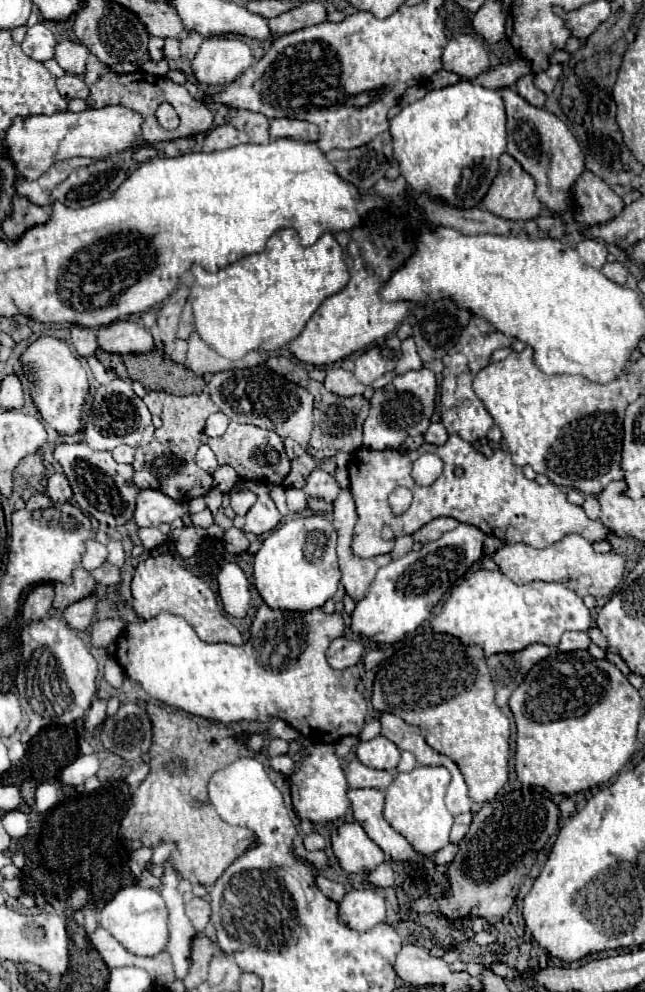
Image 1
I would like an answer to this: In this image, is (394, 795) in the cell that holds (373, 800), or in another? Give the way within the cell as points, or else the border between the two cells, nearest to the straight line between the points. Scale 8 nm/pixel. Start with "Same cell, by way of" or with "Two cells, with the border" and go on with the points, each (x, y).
Two cells, with the border (381, 790), (385, 795), (383, 812), (385, 820), (403, 838), (406, 838), (407, 842), (415, 849), (415, 852), (423, 858)

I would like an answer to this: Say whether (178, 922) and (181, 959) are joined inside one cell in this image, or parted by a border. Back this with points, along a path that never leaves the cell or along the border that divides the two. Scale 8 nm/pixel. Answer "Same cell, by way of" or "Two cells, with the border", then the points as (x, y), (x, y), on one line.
Same cell, by way of (178, 941)

